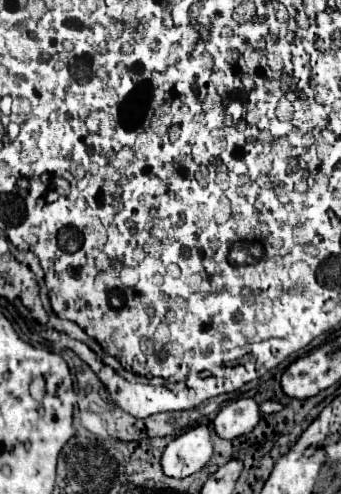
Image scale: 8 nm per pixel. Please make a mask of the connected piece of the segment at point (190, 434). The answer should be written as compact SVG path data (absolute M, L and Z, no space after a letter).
M195 426L179 436L175 436L163 456L161 468L165 476L171 478L185 478L199 472L211 458L213 444L207 426Z

